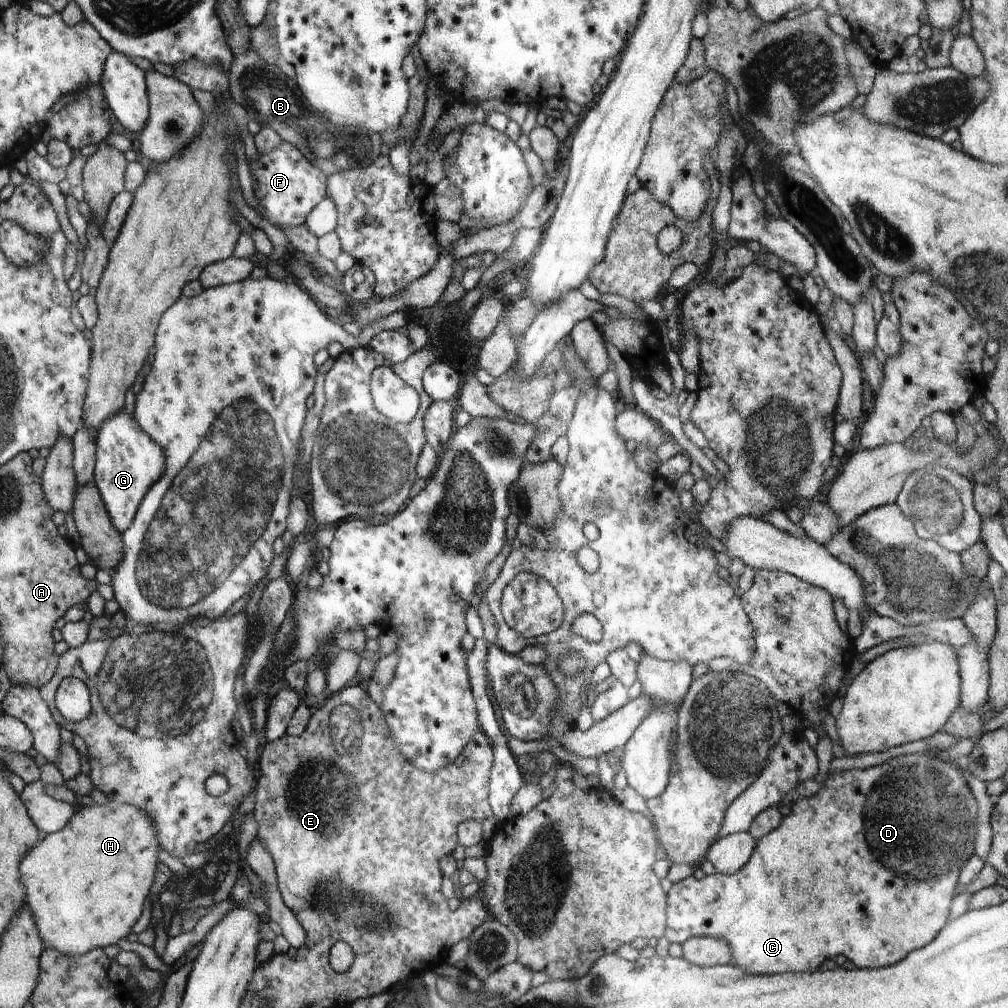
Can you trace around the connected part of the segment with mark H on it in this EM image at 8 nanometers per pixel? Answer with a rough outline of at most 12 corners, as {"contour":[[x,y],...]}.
{"contour":[[77,805],[19,868],[44,943],[114,945],[158,864],[154,821]]}

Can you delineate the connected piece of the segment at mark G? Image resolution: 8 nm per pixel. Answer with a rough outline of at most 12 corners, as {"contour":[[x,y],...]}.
{"contour":[[125,408],[95,435],[93,481],[123,534],[165,473]]}

